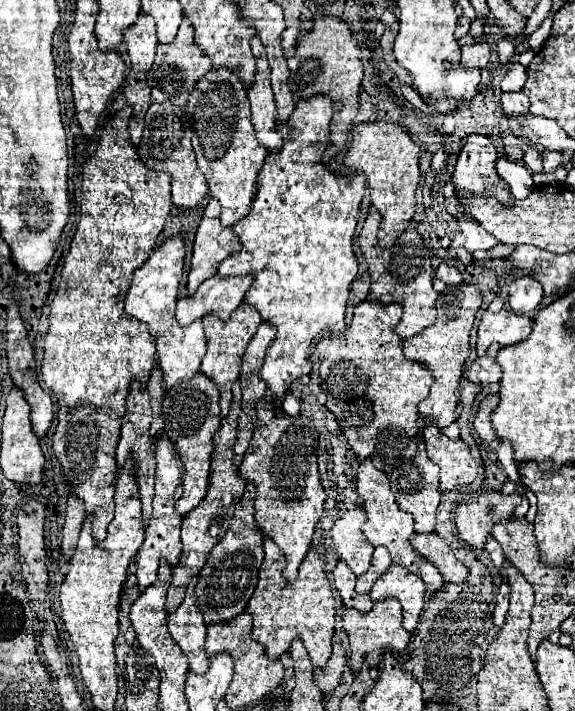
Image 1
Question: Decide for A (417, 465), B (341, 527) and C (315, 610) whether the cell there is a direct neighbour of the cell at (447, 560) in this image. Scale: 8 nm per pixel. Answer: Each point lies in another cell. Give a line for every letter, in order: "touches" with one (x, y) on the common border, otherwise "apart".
A: touches (424, 533)
B: apart
C: apart

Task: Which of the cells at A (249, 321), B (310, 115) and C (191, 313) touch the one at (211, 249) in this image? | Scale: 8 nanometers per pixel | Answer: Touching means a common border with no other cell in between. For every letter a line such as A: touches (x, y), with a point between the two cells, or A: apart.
A: apart
B: touches (235, 252)
C: touches (200, 284)

